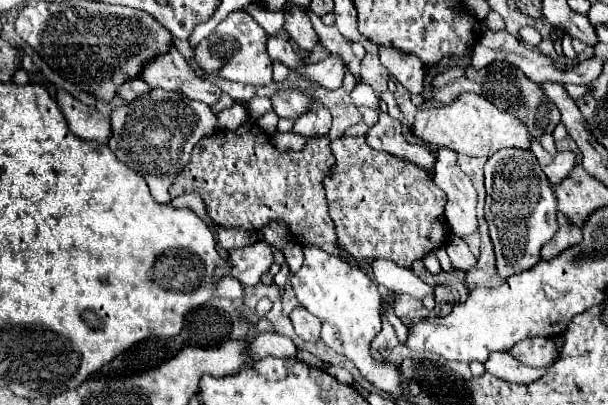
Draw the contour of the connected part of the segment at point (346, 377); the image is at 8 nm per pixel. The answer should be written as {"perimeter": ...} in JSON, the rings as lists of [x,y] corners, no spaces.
{"perimeter":[[[326,365],[326,369],[324,369],[328,375],[332,375],[336,381],[340,381],[340,383],[344,383],[344,385],[352,385],[352,373],[350,371],[346,371],[346,369],[342,369],[342,367],[334,367],[334,365]]]}

